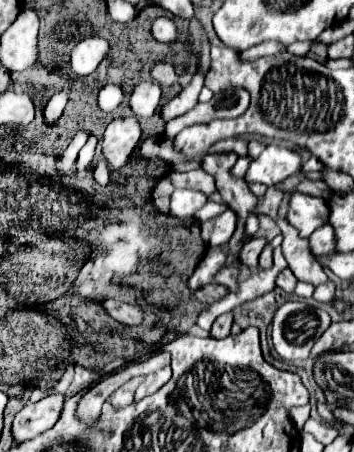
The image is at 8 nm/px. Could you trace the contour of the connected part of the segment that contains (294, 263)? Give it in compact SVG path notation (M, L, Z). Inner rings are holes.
M277 217L276 223L284 234L282 250L284 250L284 256L288 260L290 270L294 272L294 276L298 280L310 282L314 286L324 284L328 280L326 272L324 272L324 266L312 254L312 248L308 248L308 240L300 238L298 230L292 224L288 224L284 218Z

